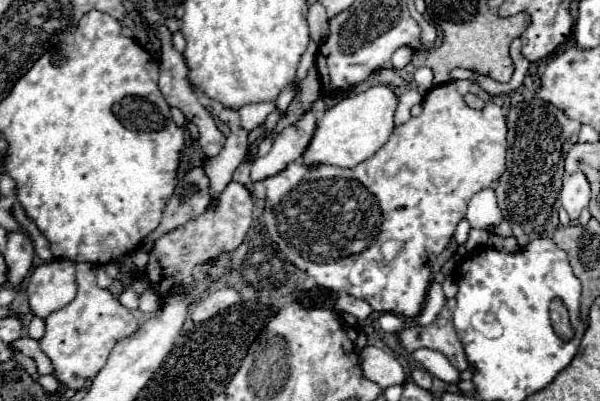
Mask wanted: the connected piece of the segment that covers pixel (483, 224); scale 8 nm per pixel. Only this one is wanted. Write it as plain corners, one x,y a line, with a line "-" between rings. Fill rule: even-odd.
484,188
472,196
472,200
468,202
466,220
472,228
486,230
492,230
502,220
502,212
496,202
496,192
492,188

